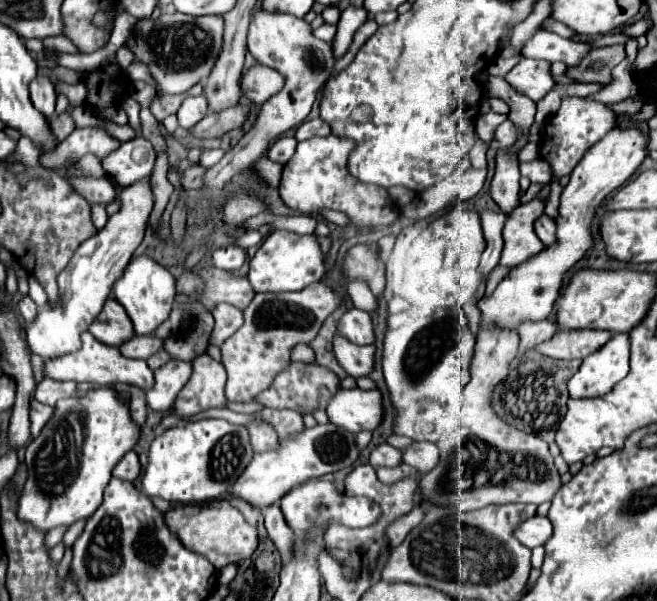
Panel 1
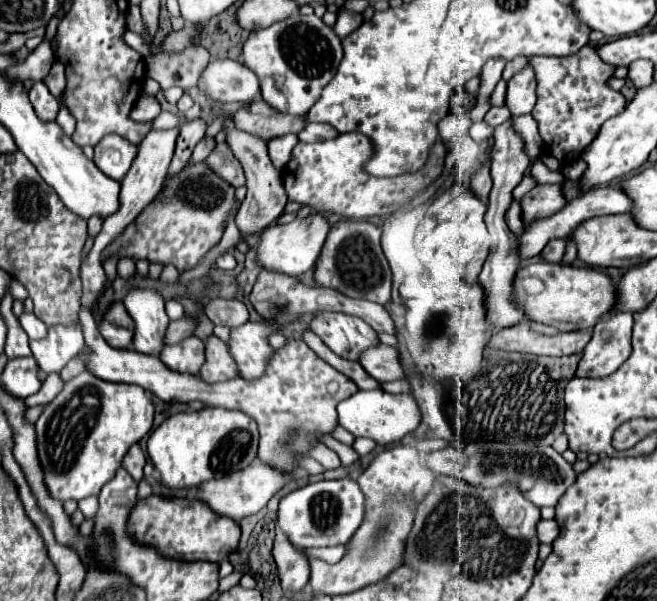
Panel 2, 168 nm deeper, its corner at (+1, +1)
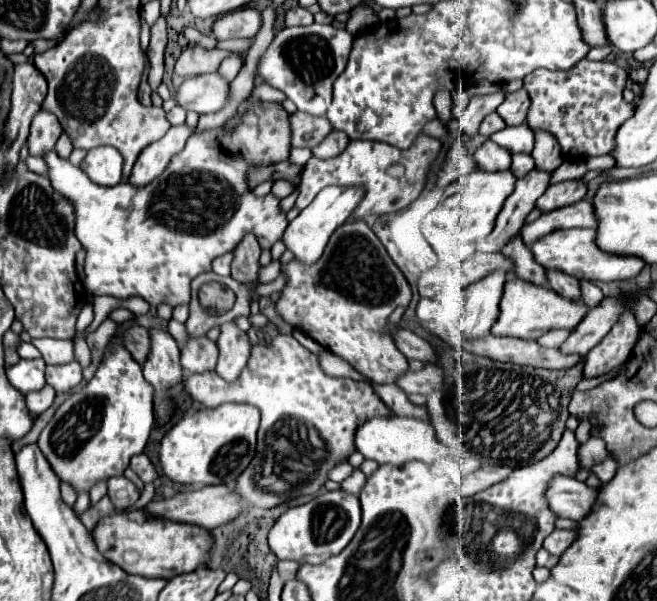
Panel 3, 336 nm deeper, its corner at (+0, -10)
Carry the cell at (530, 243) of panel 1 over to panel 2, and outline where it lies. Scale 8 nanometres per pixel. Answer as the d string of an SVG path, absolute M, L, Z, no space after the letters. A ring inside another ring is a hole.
M537 184L521 198L523 220L525 224L529 224L535 218L543 218L553 212L559 212L559 208L563 208L565 202L567 200L561 192L561 184Z

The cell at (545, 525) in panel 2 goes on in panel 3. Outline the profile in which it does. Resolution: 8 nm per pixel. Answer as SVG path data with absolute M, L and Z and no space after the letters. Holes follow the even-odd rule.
M552 531L552 535L548 535L546 539L544 539L544 549L548 551L548 553L552 553L552 555L562 555L568 547L570 547L570 543L576 539L576 533L574 531Z

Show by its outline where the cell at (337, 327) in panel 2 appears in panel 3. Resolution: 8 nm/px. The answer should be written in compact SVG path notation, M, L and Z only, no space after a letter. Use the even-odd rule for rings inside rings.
M364 221L340 225L330 237L324 255L312 267L290 261L284 265L284 273L288 283L276 303L276 311L286 323L304 331L374 383L394 383L408 369L406 357L390 337L392 325L388 319L394 309L398 315L404 313L412 291Z

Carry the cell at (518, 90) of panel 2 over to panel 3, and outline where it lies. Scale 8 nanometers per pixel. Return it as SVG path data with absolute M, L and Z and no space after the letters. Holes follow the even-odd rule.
M522 87L514 93L506 93L506 99L498 107L498 113L508 125L520 125L520 123L526 121L528 107L530 107L530 99L528 99L528 93Z

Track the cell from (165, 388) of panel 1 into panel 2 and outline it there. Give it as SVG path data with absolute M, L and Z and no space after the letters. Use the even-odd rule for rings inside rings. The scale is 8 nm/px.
M189 336L187 340L165 346L159 356L171 370L197 374L205 362L205 344L197 336Z

